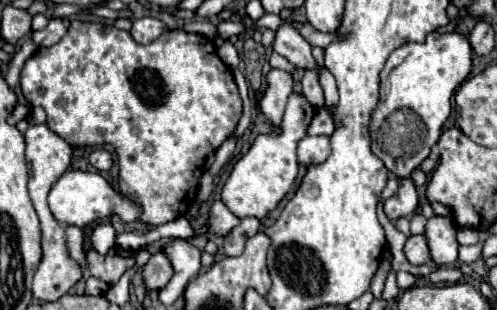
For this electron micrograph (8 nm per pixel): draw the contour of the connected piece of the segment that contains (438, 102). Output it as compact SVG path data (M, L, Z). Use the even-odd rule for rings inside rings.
M433 32L427 36L427 40L423 44L415 44L415 42L409 42L401 48L397 48L383 72L381 72L381 98L379 98L379 106L371 118L371 144L373 144L373 150L381 148L383 152L391 154L393 158L381 158L383 164L387 166L389 172L401 176L401 186L397 190L395 196L387 198L385 200L385 216L395 222L397 218L401 216L407 216L407 214L413 214L419 206L419 200L417 200L417 190L415 190L415 184L413 180L409 178L411 172L415 168L421 166L421 162L429 156L431 148L437 144L439 136L441 136L441 126L443 122L447 120L449 112L451 112L451 96L455 94L455 90L461 86L461 82L469 76L471 72L471 56L473 56L473 50L471 50L471 44L469 40L461 34L461 32L447 32L447 34L439 34L439 32ZM395 158L403 158L403 164L395 164Z

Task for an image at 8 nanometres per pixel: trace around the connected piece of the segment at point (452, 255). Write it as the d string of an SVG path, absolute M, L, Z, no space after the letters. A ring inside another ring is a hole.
M433 216L425 226L425 240L431 252L431 258L437 266L455 266L457 264L457 228L451 218Z

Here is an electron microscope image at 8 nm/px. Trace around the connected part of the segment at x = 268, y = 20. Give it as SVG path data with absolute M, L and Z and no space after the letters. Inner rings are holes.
M265 13L255 24L258 28L265 27L276 31L283 24L283 20L279 15Z

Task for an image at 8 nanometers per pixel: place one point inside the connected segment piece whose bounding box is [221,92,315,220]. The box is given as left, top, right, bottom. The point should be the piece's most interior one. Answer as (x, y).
(261, 178)

